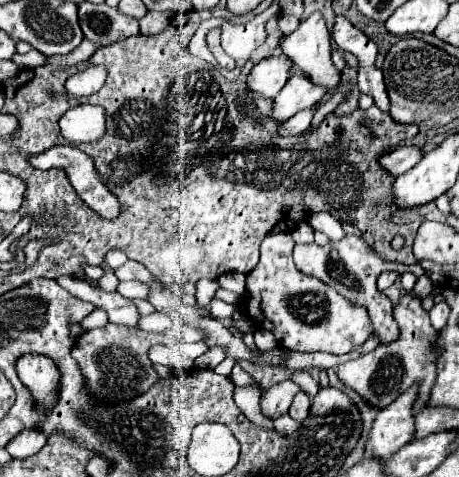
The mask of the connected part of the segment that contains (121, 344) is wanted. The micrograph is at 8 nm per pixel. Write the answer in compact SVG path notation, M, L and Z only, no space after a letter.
M108 323L100 329L84 331L74 343L72 357L80 363L90 393L94 393L98 401L116 403L132 399L138 393L146 393L158 381L158 375L148 359L148 349L158 343L166 343L166 333L148 333L142 329Z

